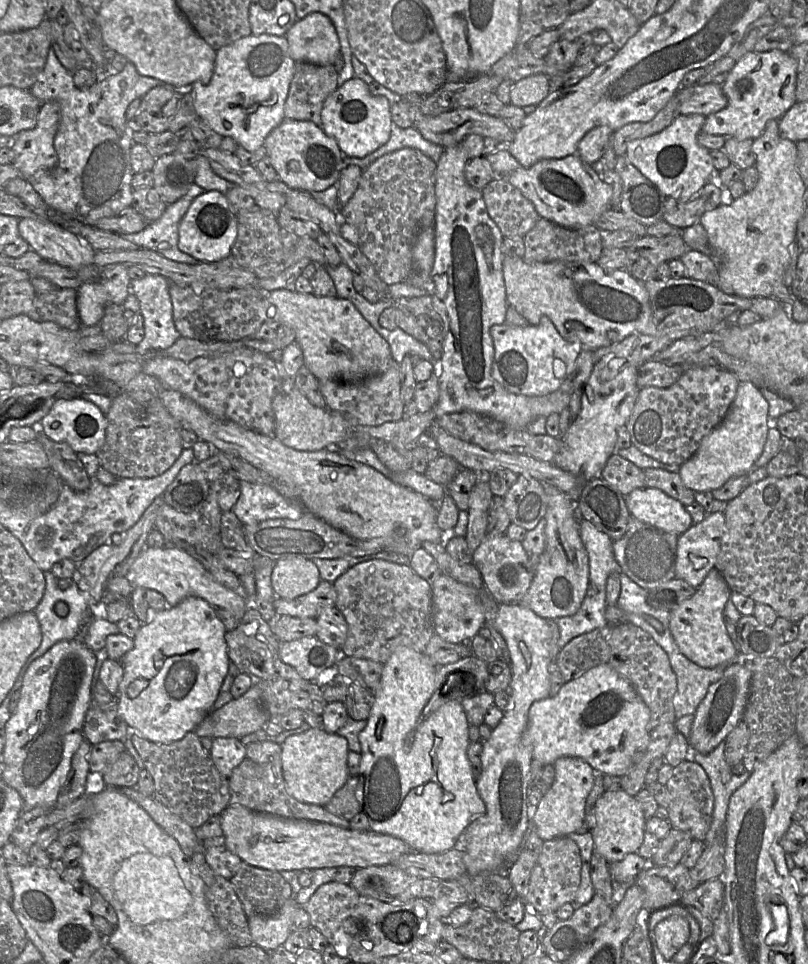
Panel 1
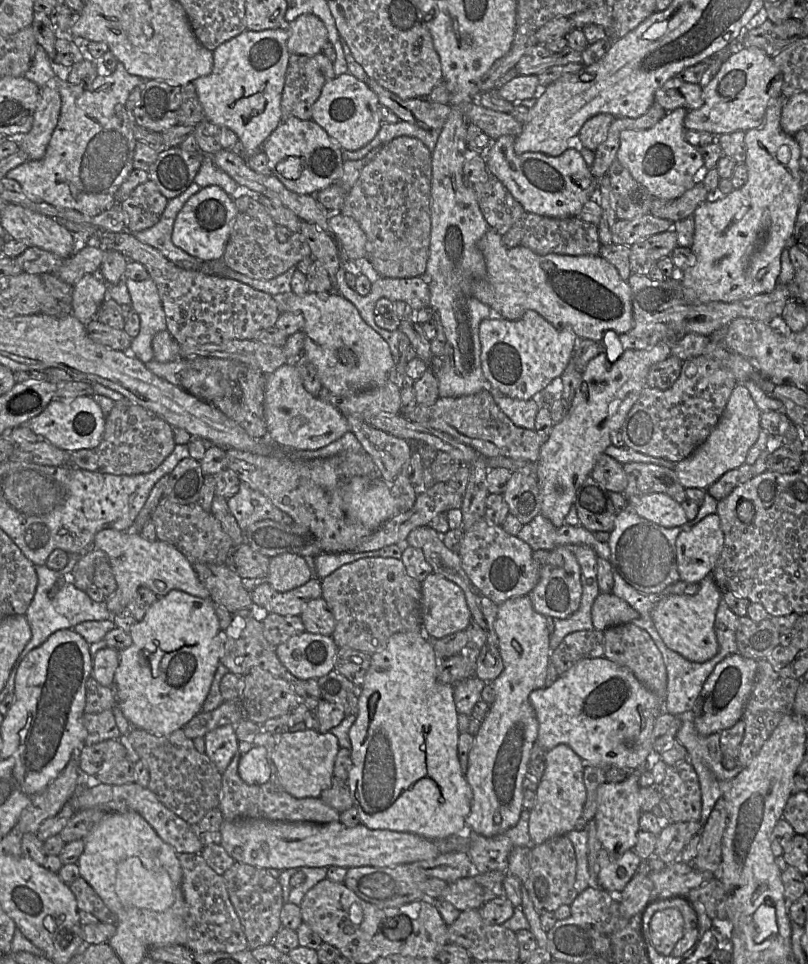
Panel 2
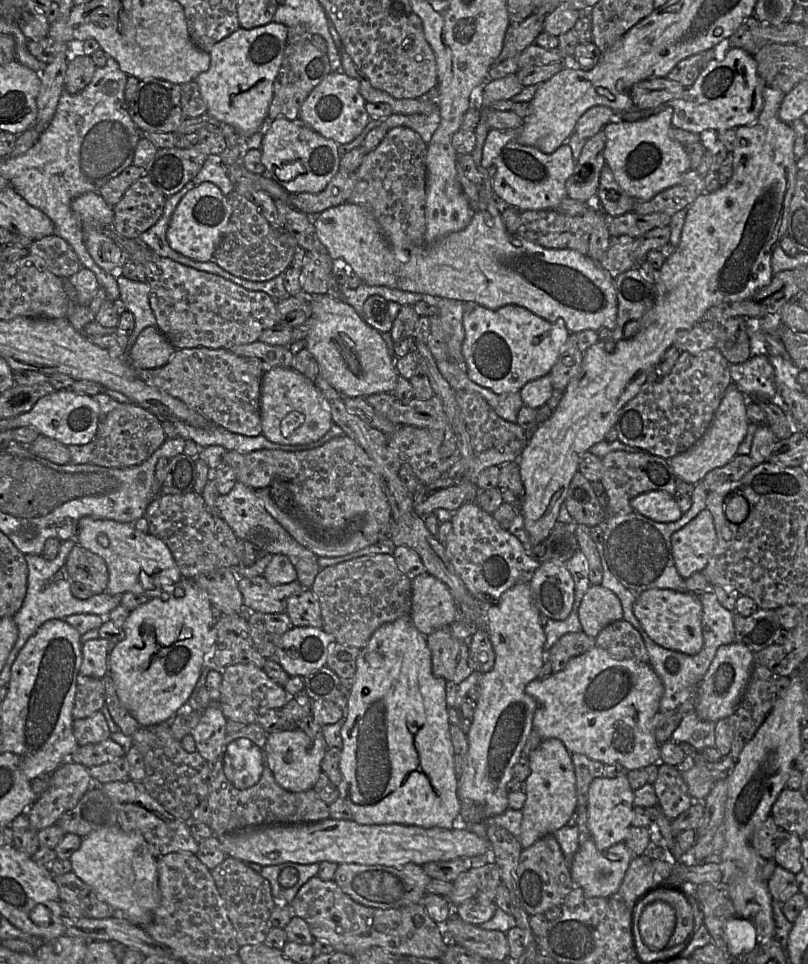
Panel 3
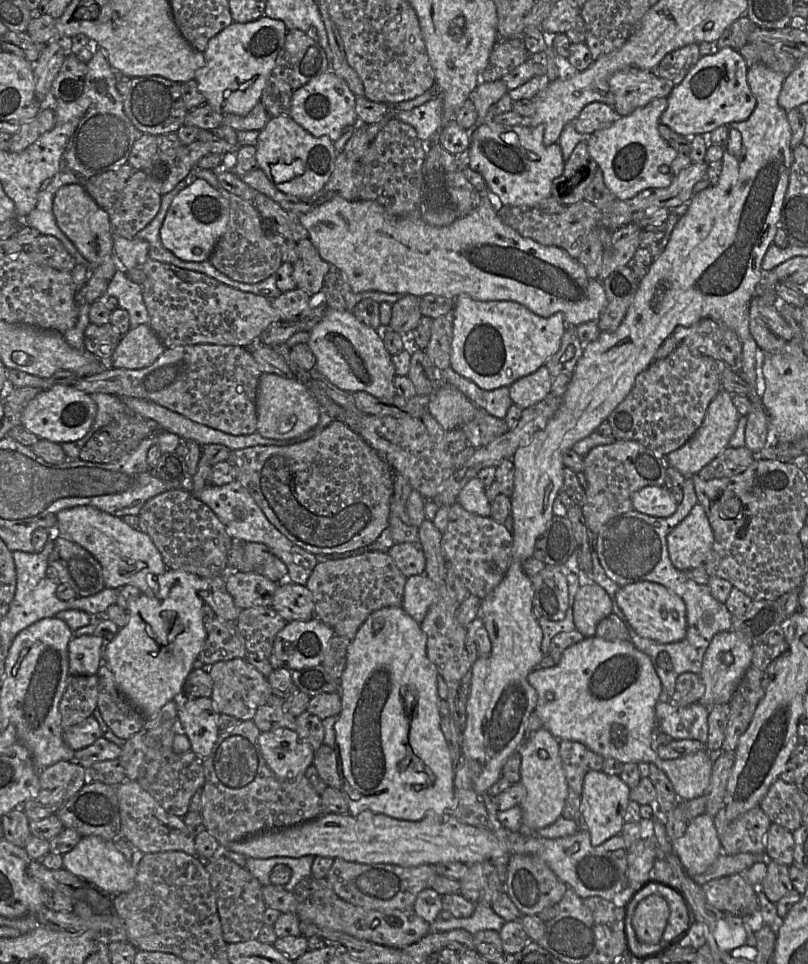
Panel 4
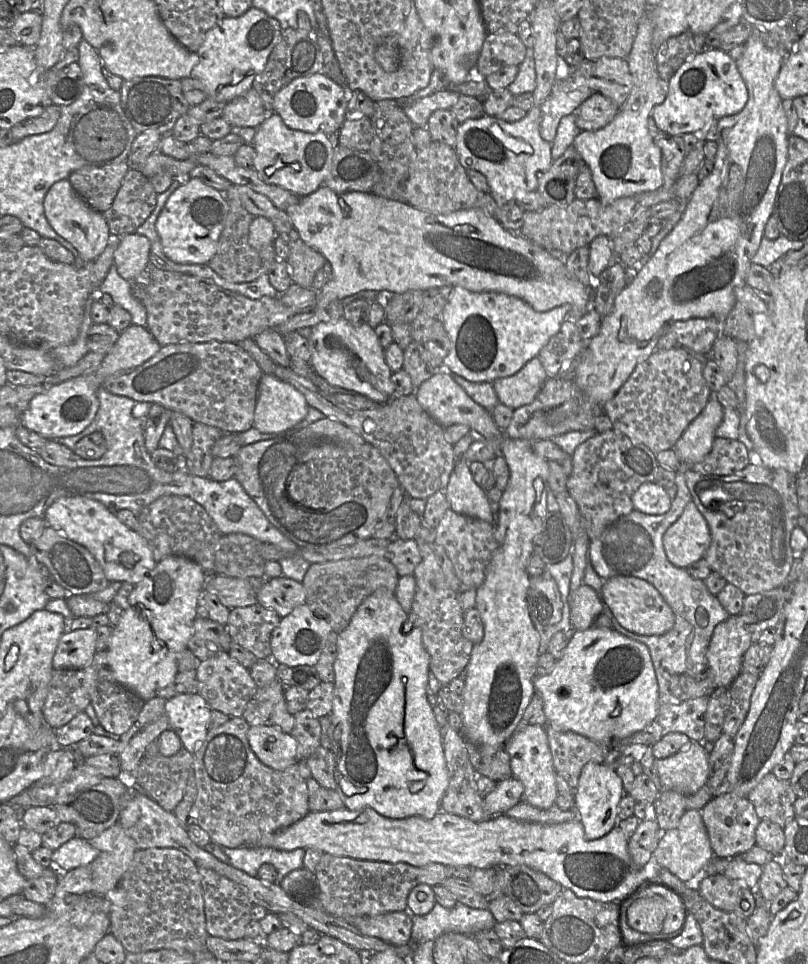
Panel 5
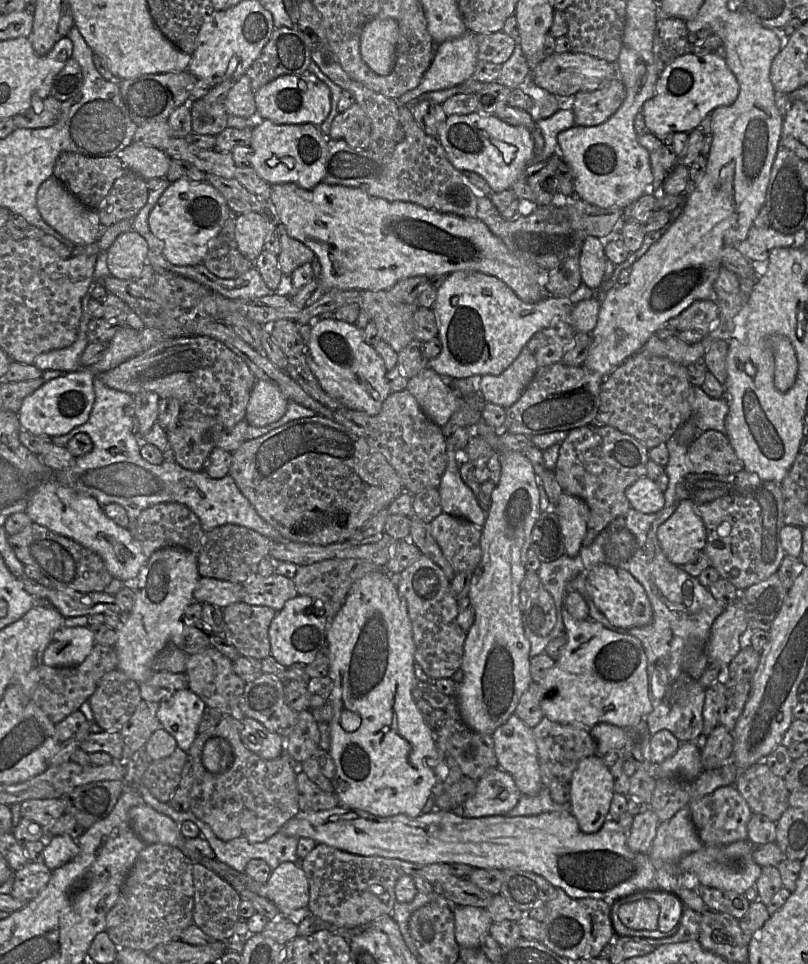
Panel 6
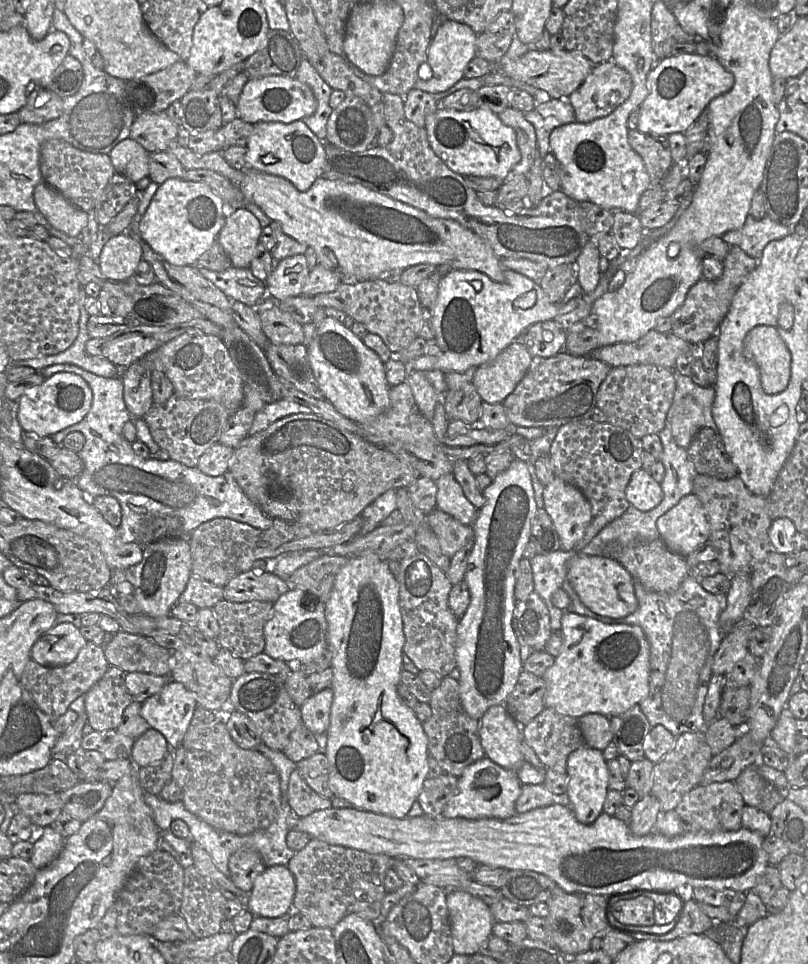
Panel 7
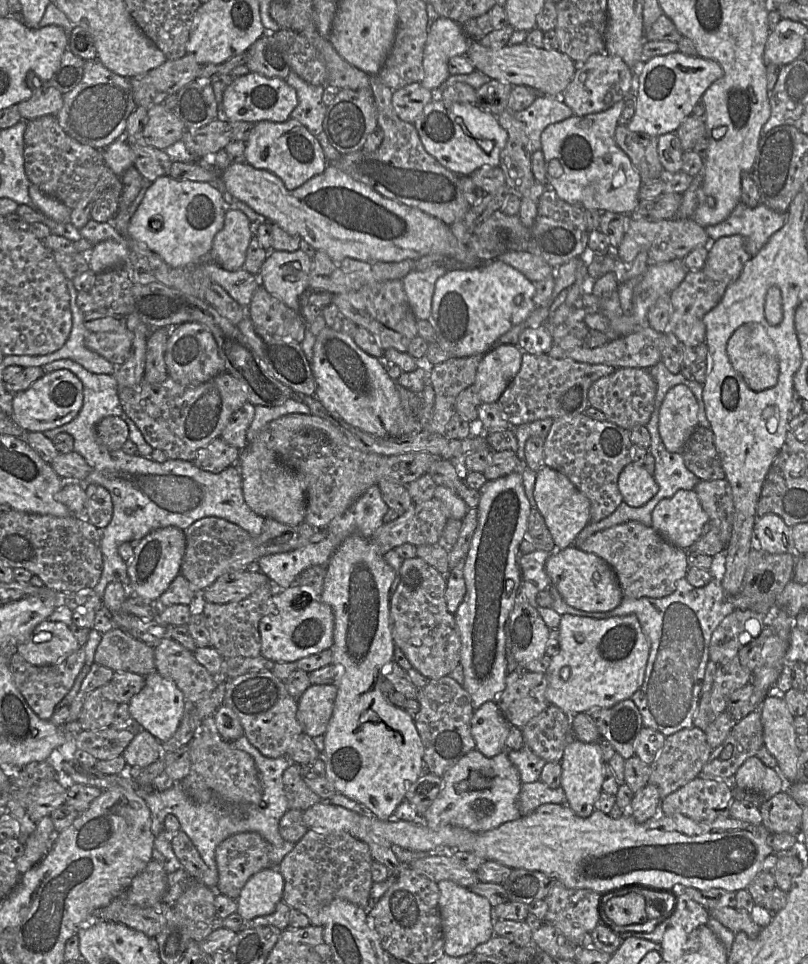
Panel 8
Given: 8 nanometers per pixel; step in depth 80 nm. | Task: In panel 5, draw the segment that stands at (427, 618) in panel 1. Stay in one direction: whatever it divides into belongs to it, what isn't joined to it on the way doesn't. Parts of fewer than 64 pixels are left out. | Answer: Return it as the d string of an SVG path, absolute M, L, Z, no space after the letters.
M373 555L312 563L302 585L311 611L316 616L325 618L335 633L340 633L348 626L357 608L368 596L378 590L395 592L398 580L398 572L389 559Z

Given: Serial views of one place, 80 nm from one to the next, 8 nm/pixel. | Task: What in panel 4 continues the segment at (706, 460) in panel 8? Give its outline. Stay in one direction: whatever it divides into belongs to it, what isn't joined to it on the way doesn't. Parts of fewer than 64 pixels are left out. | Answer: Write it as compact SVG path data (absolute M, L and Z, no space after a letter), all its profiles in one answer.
M729 445L705 465L697 475L703 480L732 477L744 472L753 461L754 454L746 445L742 447Z

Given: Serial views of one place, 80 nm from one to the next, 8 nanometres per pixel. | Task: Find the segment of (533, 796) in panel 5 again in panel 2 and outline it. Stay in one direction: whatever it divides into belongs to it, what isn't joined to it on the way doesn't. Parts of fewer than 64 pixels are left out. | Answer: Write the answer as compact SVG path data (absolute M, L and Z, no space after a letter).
M559 744L545 753L545 770L535 791L536 801L530 810L528 826L531 846L539 845L556 836L566 836L582 816L586 800L583 781L585 763L567 745Z

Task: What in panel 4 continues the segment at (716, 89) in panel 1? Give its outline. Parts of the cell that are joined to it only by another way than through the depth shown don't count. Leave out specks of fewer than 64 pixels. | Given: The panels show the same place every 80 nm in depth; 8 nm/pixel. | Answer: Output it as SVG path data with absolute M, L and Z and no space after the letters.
M630 67L613 74L609 87L615 99L615 112L618 116L627 116L654 99L668 98L674 85L657 76L655 71Z

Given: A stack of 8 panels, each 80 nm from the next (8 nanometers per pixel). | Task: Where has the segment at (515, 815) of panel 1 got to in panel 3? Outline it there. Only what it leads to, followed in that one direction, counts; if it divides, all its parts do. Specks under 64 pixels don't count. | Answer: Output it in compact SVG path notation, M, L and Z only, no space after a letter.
M519 583L513 586L512 588L507 590L497 602L492 603L487 607L487 632L492 642L493 649L495 651L495 655L496 655L495 664L491 671L482 674L477 685L480 689L480 696L477 700L477 706L475 709L471 728L467 733L469 745L468 745L467 753L465 755L464 769L458 781L458 795L461 800L471 800L479 804L483 809L484 817L492 818L494 816L502 814L507 809L510 809L508 806L508 793L509 793L508 784L513 779L514 767L518 763L523 748L526 744L526 741L530 733L534 729L533 718L536 710L536 702L530 695L526 693L526 685L532 680L538 678L541 668L546 660L546 655L544 652L546 635L540 620L540 610L536 607L534 599L531 594L530 583Z

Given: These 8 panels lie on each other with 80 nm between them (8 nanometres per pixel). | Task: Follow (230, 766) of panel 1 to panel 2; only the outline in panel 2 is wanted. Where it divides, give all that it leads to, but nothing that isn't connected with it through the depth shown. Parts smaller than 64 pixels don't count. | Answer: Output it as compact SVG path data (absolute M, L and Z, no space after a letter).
M220 726L205 736L205 754L211 759L218 771L225 772L238 751L239 739L234 731L235 726Z

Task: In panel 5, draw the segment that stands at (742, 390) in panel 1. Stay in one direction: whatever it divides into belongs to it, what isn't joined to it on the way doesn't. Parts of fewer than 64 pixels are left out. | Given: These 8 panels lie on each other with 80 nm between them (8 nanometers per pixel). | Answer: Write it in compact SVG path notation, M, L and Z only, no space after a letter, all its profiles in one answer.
M711 396L703 411L689 424L673 446L682 464L701 462L711 451L716 430L722 422L724 406Z

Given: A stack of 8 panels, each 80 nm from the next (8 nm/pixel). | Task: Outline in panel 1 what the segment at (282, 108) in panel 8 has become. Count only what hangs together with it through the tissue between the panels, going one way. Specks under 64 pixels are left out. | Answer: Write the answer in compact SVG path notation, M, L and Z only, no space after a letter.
M357 77L346 81L328 96L321 111L321 126L323 131L332 138L340 150L349 156L362 158L386 144L391 135L391 104L382 95L373 94L364 81Z

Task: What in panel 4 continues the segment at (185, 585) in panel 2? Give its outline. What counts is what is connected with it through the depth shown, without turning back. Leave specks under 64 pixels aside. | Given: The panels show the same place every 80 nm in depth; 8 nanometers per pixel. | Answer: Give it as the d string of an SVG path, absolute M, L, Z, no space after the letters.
M76 506L59 511L56 529L66 539L80 545L96 558L103 568L106 588L120 589L125 585L132 585L147 596L157 596L157 577L163 574L167 567L148 534L133 529L119 517L91 506Z

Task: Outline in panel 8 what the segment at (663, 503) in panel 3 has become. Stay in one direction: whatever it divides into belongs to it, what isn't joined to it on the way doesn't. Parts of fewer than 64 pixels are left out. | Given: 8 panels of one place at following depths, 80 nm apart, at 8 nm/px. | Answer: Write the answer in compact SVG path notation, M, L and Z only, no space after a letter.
M632 461L624 467L618 478L623 502L631 507L641 507L658 492L654 477L643 466Z

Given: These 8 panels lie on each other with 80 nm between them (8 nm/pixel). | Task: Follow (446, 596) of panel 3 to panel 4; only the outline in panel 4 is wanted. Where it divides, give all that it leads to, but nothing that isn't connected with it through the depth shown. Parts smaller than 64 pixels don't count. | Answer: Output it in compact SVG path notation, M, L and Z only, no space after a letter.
M426 575L407 577L404 587L402 608L420 624L429 608L436 601L437 589L434 582Z

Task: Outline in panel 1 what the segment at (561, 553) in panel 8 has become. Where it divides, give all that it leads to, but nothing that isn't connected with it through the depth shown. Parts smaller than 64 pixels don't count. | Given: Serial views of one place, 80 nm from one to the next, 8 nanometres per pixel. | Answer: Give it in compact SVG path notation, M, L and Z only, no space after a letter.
M713 568L693 596L670 612L669 630L680 652L701 667L714 668L740 659L738 649L727 632L724 617L724 608L731 594L721 573Z

